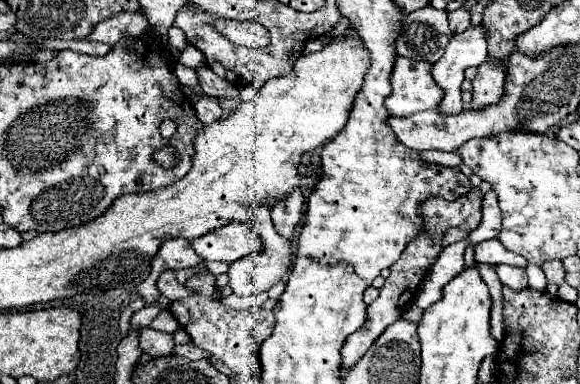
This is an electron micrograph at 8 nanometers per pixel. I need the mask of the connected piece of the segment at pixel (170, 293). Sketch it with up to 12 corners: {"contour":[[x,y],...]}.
{"contour":[[174,271],[158,277],[158,289],[168,299],[180,299],[192,291],[176,281]]}

